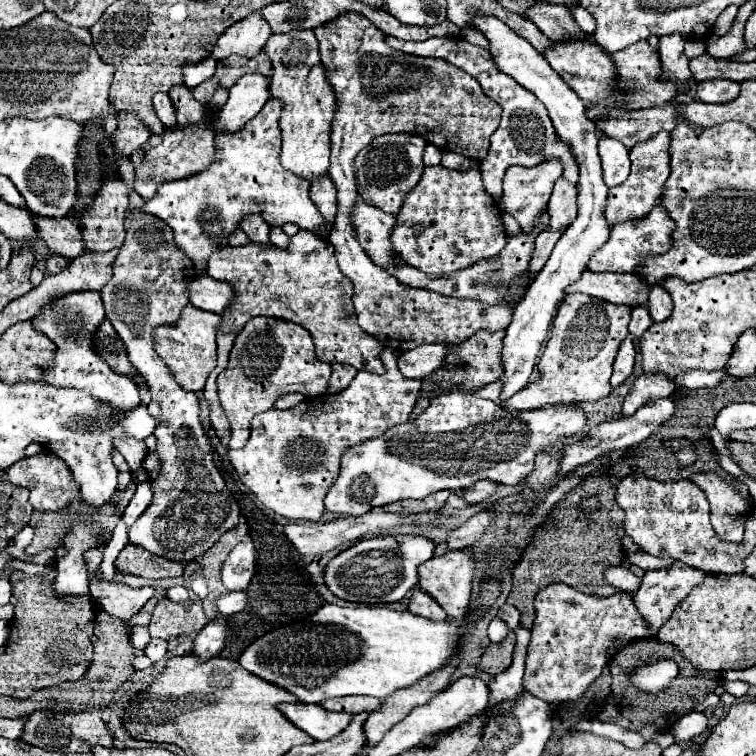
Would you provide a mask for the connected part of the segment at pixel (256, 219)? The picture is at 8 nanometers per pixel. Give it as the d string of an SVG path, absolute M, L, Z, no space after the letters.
M245 215L243 223L239 225L251 241L255 243L269 243L269 225L263 223L261 215Z

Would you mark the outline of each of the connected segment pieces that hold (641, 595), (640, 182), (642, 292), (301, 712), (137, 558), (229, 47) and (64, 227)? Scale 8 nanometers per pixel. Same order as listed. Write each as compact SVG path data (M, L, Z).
M675 561L671 567L667 569L655 569L655 571L647 571L641 579L641 587L639 591L635 593L633 597L633 603L637 607L637 611L643 615L643 619L647 621L649 625L649 633L647 637L655 637L655 633L659 631L659 627L663 627L663 623L671 617L673 609L691 593L691 589L695 585L699 585L703 579L707 577L707 573L699 571L699 569L693 569L693 567L687 567L679 561Z
M659 131L651 139L647 139L643 143L637 143L629 151L631 173L629 173L627 181L609 189L609 193L607 193L607 211L605 211L605 215L607 215L609 227L619 225L623 221L635 221L635 219L647 217L651 213L651 209L659 203L663 185L665 185L665 181L669 177L669 171L671 171L671 167L669 167L669 143L671 143L671 133Z
M583 271L583 275L567 287L567 293L587 293L591 297L617 303L617 305L645 305L649 299L649 285L637 275L619 273L593 273Z
M279 703L279 711L315 741L327 741L339 735L351 721L347 713L333 713L323 709L321 705L305 705L305 703Z
M127 545L119 553L119 559L115 559L115 567L123 573L139 575L147 579L165 579L165 577L183 575L183 563L155 557L143 547L135 547L135 545Z
M255 11L255 13L247 15L247 19L235 23L231 29L227 29L219 37L211 55L215 59L225 59L227 55L237 53L237 55L251 59L263 49L269 35L271 35L269 23L265 23L261 11Z
M33 215L33 223L39 231L39 237L45 239L53 253L65 255L69 259L75 259L83 253L81 233L69 219L43 219L39 215Z

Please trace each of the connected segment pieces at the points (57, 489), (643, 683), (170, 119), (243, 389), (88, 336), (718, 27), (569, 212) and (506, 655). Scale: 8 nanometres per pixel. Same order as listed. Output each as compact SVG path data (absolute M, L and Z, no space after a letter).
M41 451L35 457L27 457L27 459L21 459L19 463L13 463L7 469L7 477L13 485L27 487L31 491L29 503L37 511L61 511L79 495L79 487L75 487L75 481L67 471L67 463L63 463L61 457L51 455L49 451Z
M667 659L639 667L635 673L631 673L629 679L633 681L635 687L643 689L645 693L657 693L663 687L667 687L669 681L675 677L677 677L677 665L671 659Z
M167 93L153 95L153 107L155 107L155 115L159 117L161 123L165 123L165 127L173 127L177 123L175 109L173 109L173 103Z
M253 317L237 335L227 369L217 377L219 401L231 423L229 449L241 449L251 433L251 419L287 393L319 397L325 393L331 377L331 365L315 359L315 347L305 327L273 317Z
M79 291L71 295L61 295L59 299L53 299L51 305L43 307L31 321L31 325L41 331L43 335L49 335L49 339L55 343L55 359L53 363L43 371L43 381L55 387L75 387L85 389L91 395L99 397L101 401L107 401L109 405L129 411L141 403L137 385L125 377L113 373L99 355L95 355L93 347L93 335L99 329L99 323L105 319L105 309L101 295L95 291Z
M731 5L731 7L727 7L719 17L717 17L717 21L715 21L715 33L719 33L719 35L725 35L729 29L731 29L731 25L733 25L733 21L735 21L735 15L737 15L737 5Z
M563 177L557 179L551 199L549 199L549 217L551 217L551 229L561 229L569 227L575 221L575 195L577 187Z
M509 631L507 637L501 643L491 643L485 649L485 653L481 655L481 661L479 661L477 669L485 671L489 675L497 675L497 673L505 671L511 665L513 647L515 647L515 633Z

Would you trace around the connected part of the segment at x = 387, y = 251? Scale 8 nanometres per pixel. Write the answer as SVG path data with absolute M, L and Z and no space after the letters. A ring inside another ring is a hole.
M357 197L355 207L351 211L351 225L355 227L355 237L365 249L365 253L379 267L403 265L391 249L389 237L393 223L395 223L393 215L379 211L379 207L371 207L369 203L363 203L363 199Z

